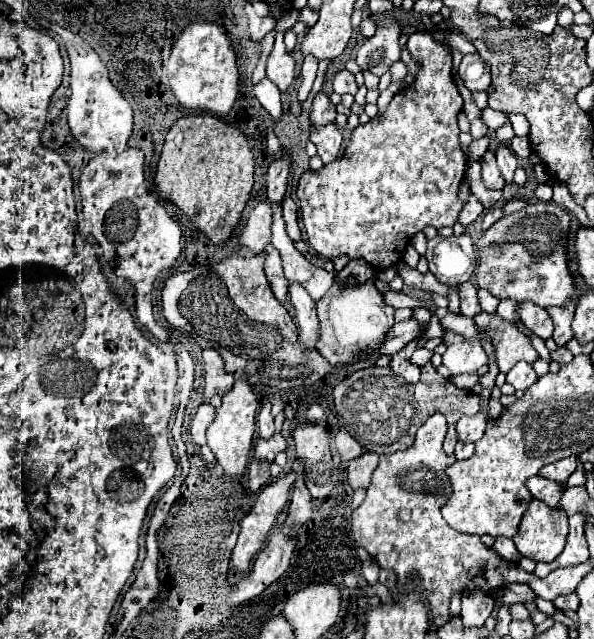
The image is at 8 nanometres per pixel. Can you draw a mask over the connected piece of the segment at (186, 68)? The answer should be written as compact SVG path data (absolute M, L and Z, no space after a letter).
M191 23L181 31L173 45L171 59L167 61L167 75L175 97L187 109L201 109L217 117L225 117L237 99L237 55L225 31L211 23Z

